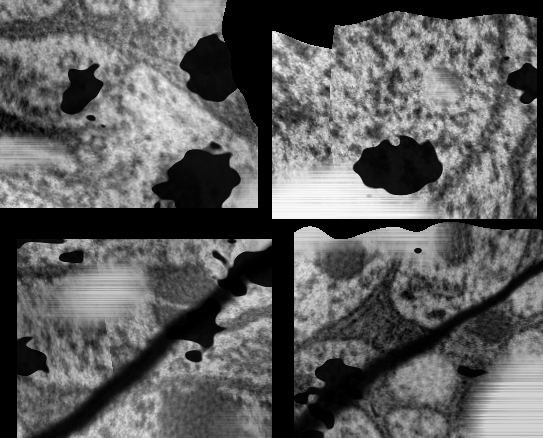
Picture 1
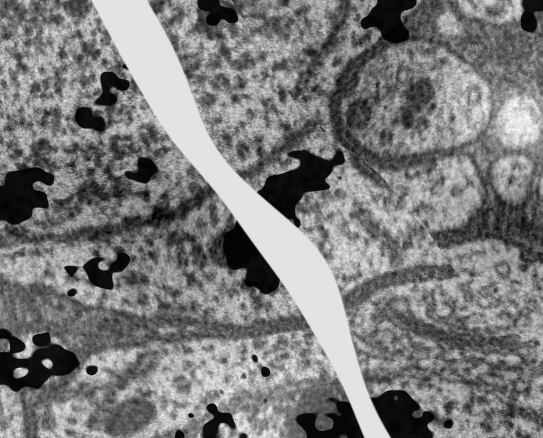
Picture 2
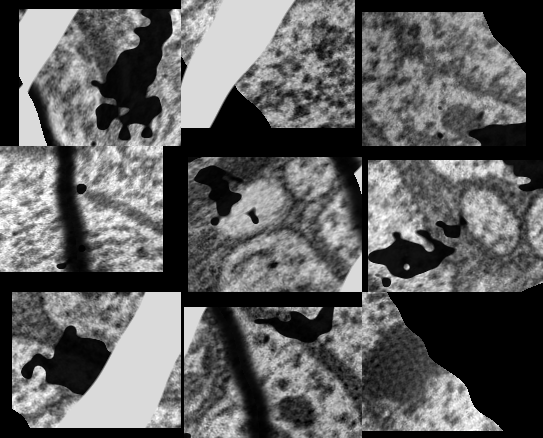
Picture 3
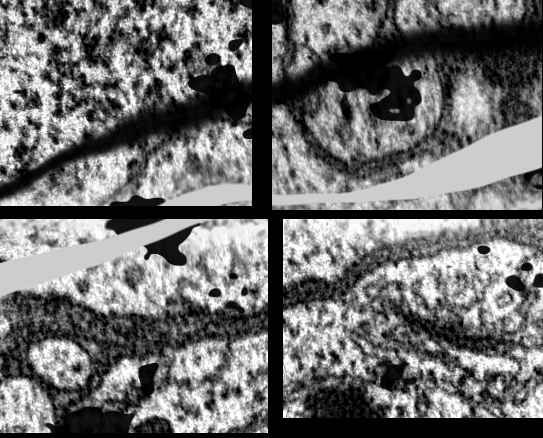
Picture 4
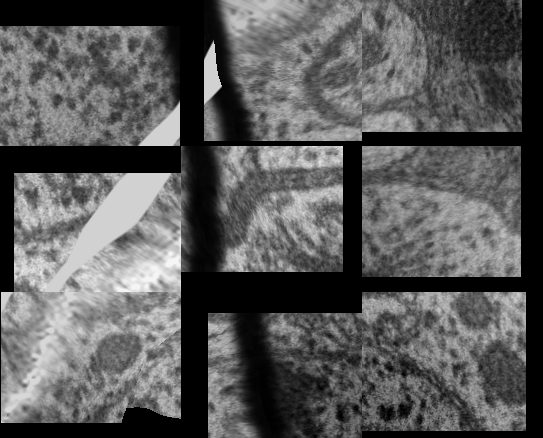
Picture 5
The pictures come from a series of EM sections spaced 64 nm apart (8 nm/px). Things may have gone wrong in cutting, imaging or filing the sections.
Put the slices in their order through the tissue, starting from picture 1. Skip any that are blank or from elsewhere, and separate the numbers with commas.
1, 3, 2, 4, 5

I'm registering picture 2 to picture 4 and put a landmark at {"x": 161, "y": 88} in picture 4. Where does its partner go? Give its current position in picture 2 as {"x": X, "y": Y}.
{"x": 231, "y": 50}

